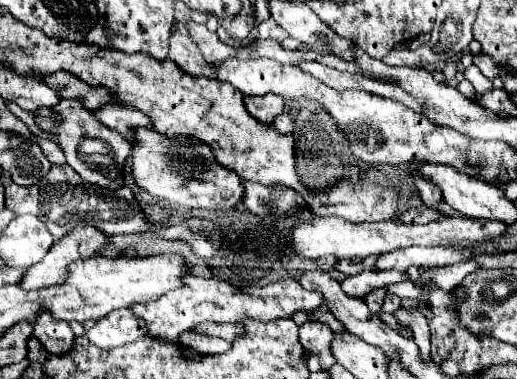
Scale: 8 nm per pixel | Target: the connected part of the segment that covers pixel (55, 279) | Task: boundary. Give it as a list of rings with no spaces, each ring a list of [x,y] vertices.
[[[76,226],[70,234],[66,234],[64,238],[56,240],[52,244],[52,248],[48,250],[48,254],[36,264],[30,266],[22,278],[22,286],[24,290],[32,290],[32,288],[40,288],[40,286],[52,286],[52,284],[60,284],[64,278],[68,278],[68,266],[80,258],[90,258],[96,256],[104,246],[108,244],[108,236],[94,228],[94,226]]]

